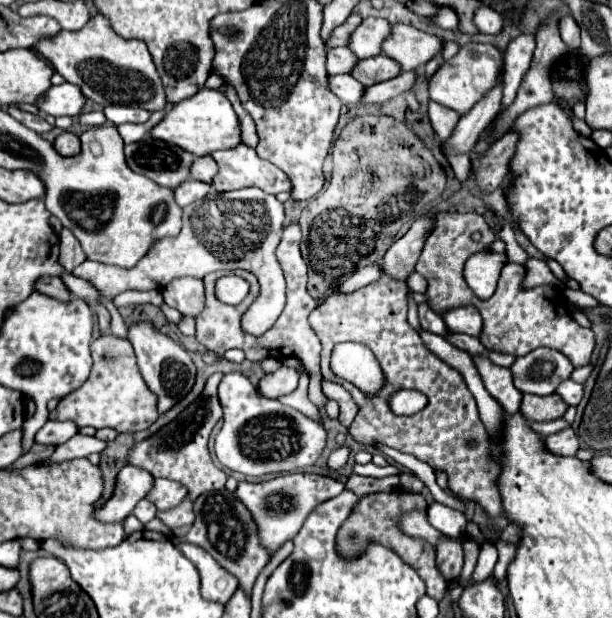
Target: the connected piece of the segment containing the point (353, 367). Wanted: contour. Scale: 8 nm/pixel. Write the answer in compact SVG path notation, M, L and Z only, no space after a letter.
M346 342L336 345L332 349L330 367L338 377L354 383L366 395L372 395L384 383L384 375L378 361L362 343Z

